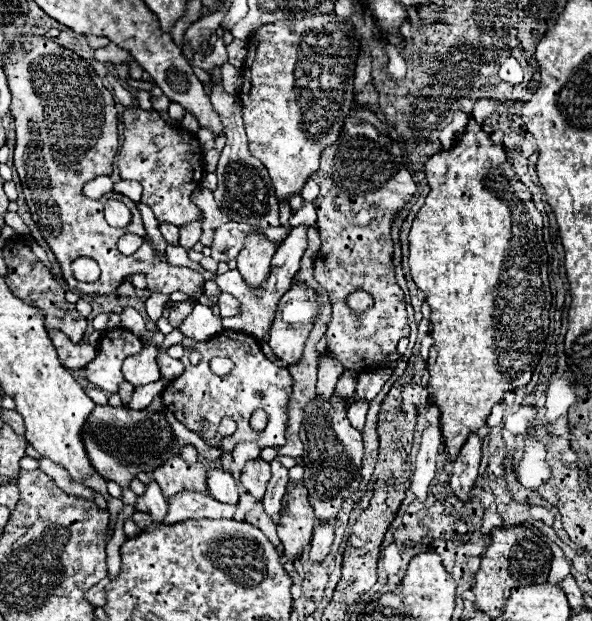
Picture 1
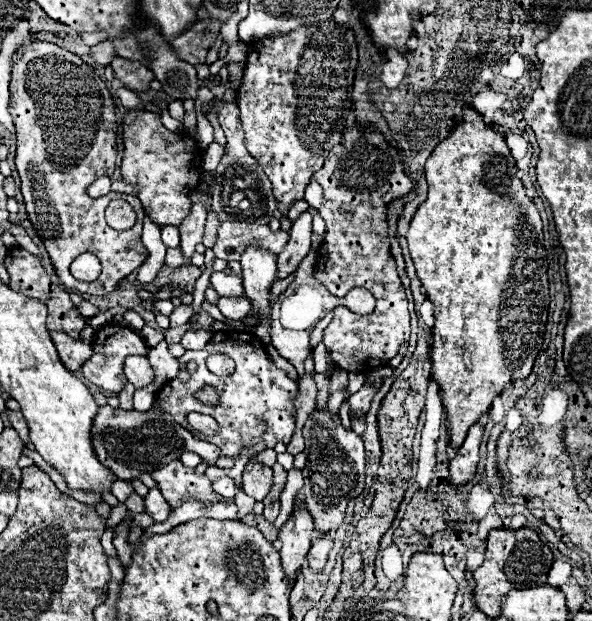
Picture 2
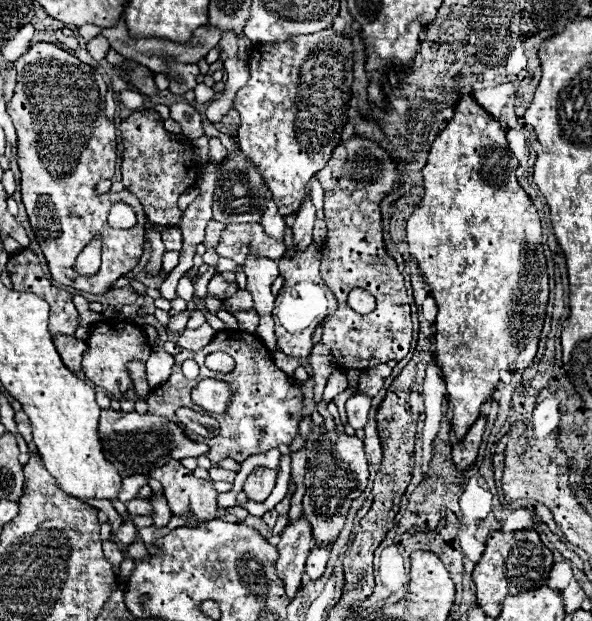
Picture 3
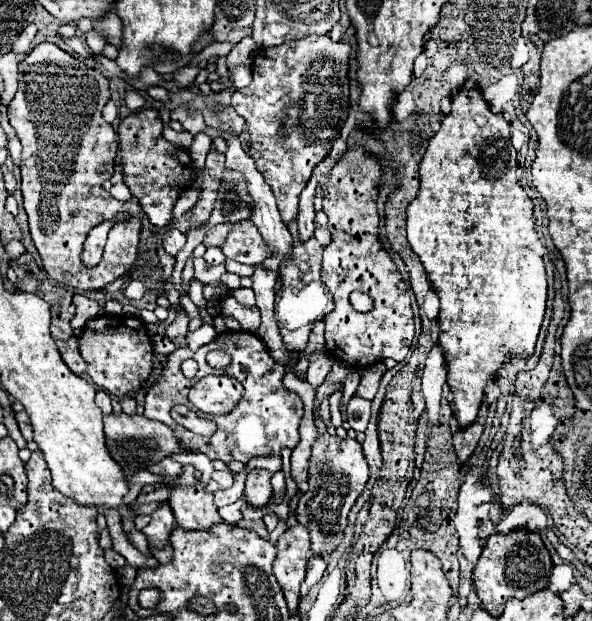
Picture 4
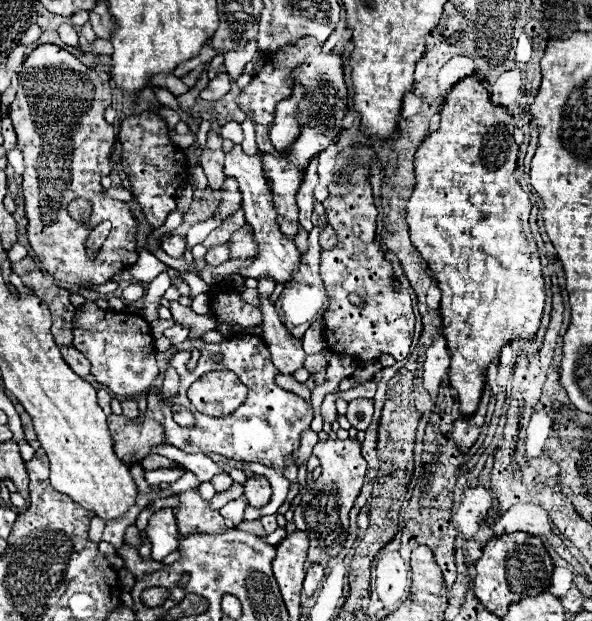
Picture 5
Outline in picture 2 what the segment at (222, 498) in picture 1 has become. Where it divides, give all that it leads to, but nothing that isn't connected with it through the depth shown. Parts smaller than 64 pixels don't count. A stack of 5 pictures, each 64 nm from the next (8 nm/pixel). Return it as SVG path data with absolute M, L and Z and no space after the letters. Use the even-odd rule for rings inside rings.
M222 476L218 480L212 480L212 488L216 494L220 494L226 500L232 500L236 496L236 484L230 476Z

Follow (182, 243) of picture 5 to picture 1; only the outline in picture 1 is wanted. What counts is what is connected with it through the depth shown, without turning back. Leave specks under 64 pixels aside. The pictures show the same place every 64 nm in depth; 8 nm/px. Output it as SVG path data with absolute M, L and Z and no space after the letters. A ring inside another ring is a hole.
M160 222L160 232L162 232L162 236L166 238L166 242L168 242L170 246L178 244L178 226L176 226L176 224Z

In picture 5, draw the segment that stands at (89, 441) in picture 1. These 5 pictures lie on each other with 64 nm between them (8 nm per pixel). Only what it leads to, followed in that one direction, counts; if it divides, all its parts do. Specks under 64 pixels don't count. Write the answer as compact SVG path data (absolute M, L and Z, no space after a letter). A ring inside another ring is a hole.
M110 414L108 428L112 432L114 452L128 468L154 454L154 446L166 444L164 426L148 418L144 422L136 422L126 416Z

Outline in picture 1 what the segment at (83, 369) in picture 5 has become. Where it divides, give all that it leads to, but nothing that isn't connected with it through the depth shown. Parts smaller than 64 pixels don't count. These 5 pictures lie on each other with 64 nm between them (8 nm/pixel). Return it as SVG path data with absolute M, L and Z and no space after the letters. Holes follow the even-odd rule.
M48 328L48 336L56 346L58 358L66 368L84 368L88 362L92 362L96 358L96 352L90 344L72 344L68 340L68 336L56 328Z

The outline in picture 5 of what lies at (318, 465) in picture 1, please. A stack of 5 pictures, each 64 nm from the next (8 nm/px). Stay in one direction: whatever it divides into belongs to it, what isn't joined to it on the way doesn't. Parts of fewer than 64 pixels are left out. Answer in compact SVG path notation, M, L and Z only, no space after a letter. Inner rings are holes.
M356 438L348 440L318 440L312 452L320 460L322 474L314 480L314 486L302 496L298 508L294 510L294 524L298 530L306 532L310 538L308 560L320 560L326 564L336 558L342 550L348 534L348 512L360 494L366 478L366 460L360 454L360 442Z

